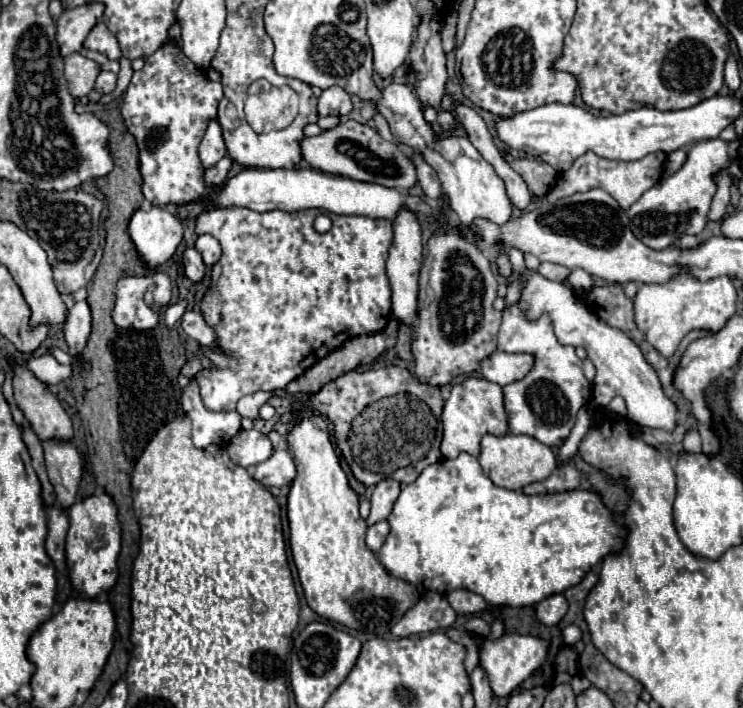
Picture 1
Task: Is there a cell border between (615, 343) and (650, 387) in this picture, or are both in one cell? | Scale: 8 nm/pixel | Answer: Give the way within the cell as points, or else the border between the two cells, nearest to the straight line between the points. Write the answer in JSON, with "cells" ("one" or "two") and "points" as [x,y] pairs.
{"cells":"one","points":[[612,360],[646,391]]}

